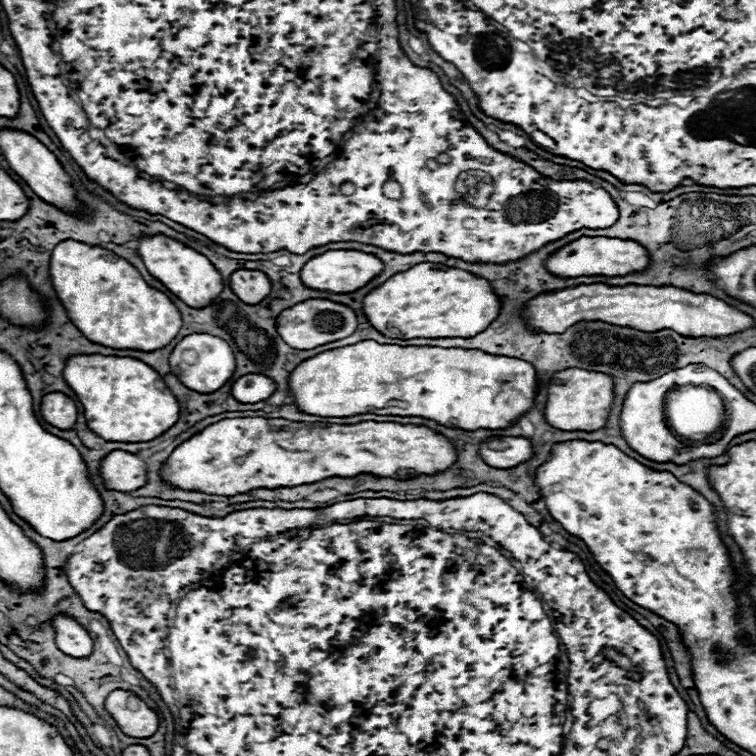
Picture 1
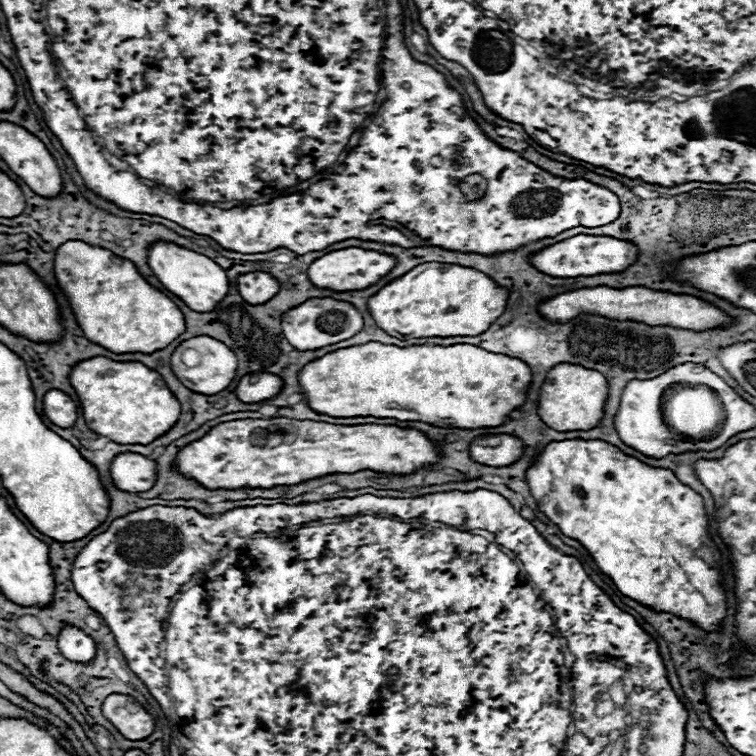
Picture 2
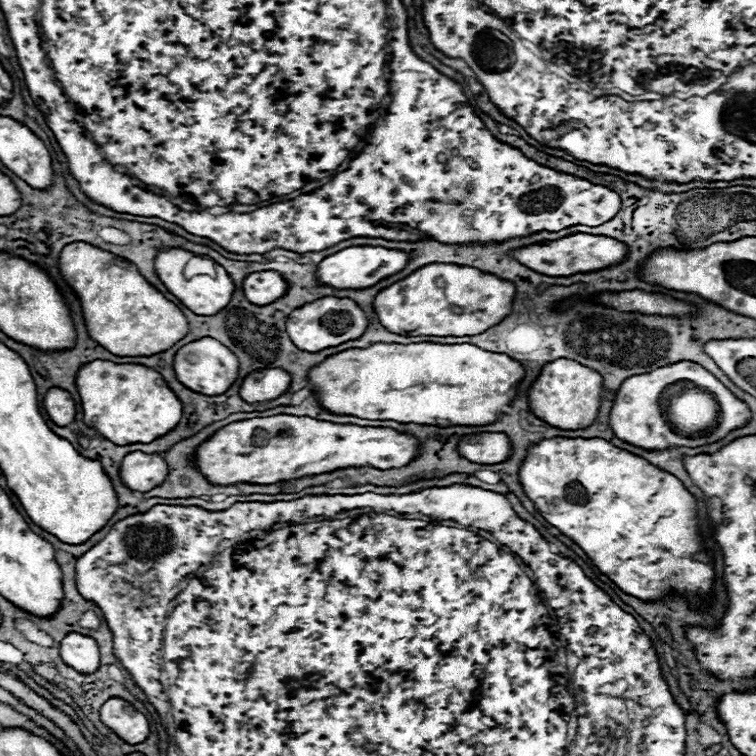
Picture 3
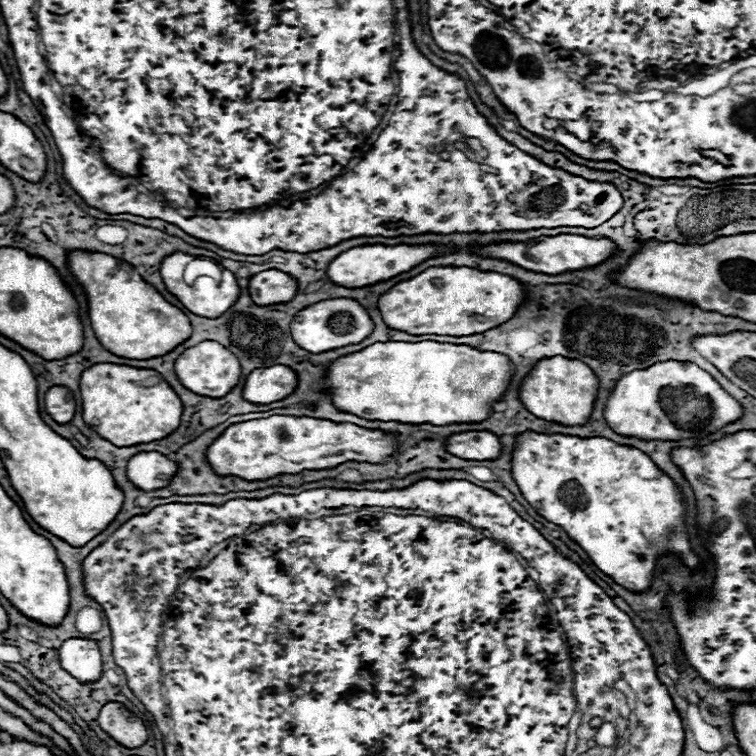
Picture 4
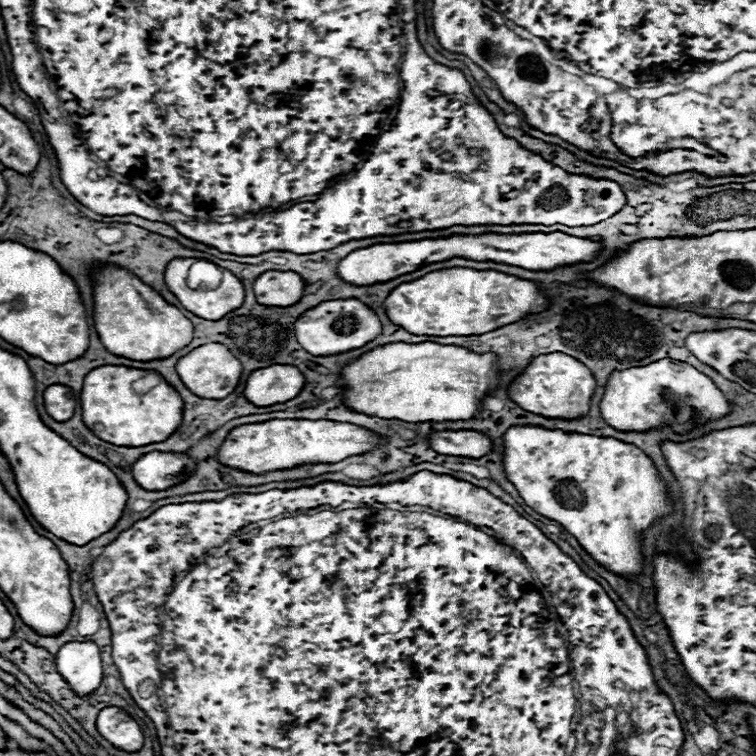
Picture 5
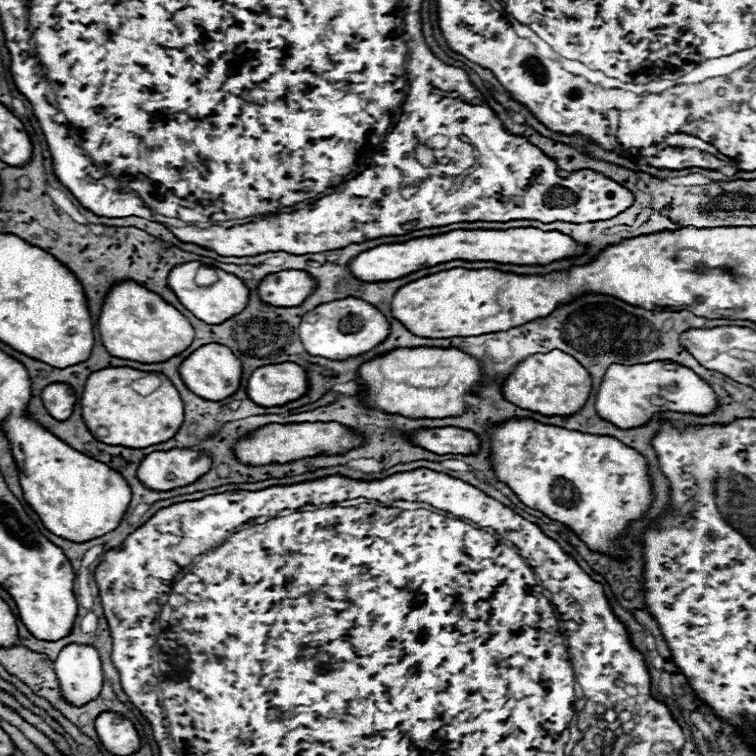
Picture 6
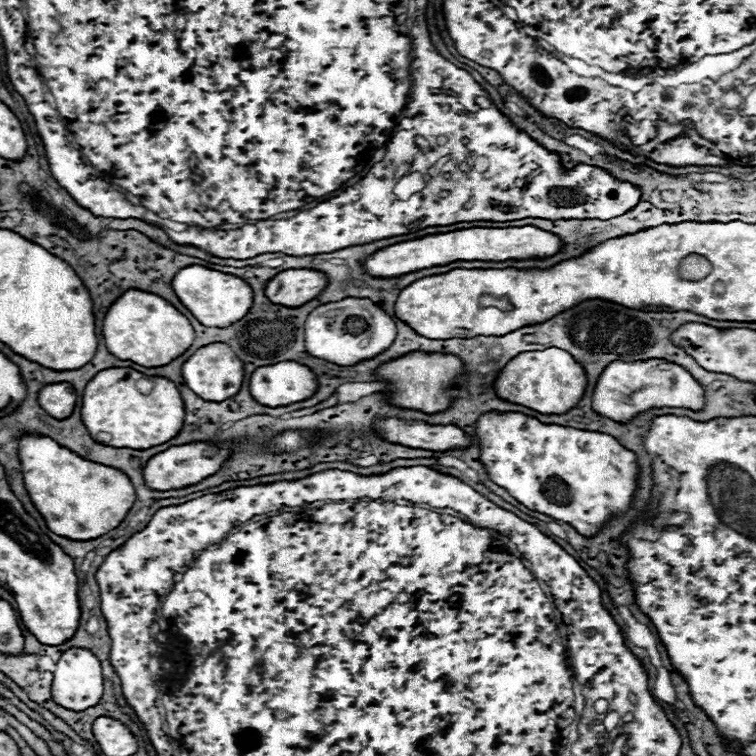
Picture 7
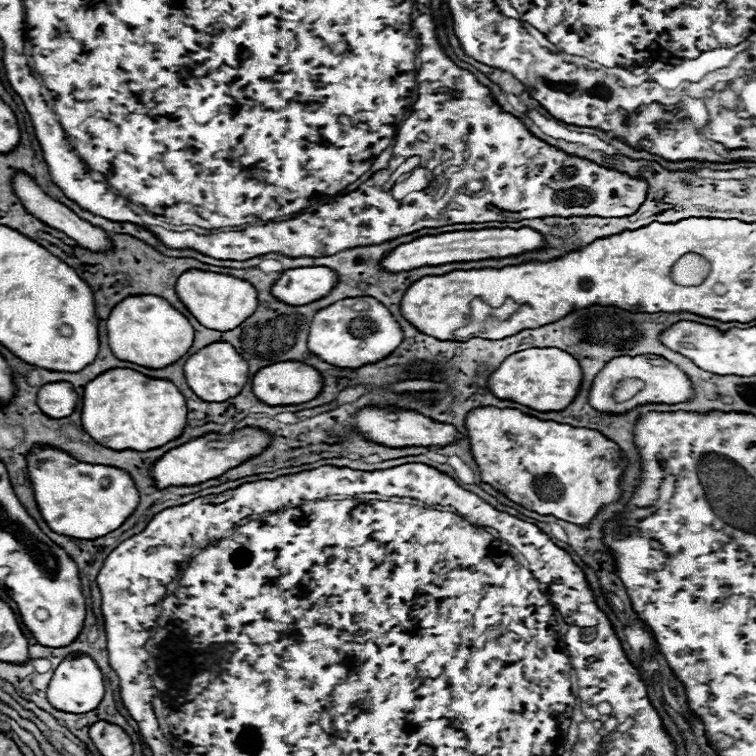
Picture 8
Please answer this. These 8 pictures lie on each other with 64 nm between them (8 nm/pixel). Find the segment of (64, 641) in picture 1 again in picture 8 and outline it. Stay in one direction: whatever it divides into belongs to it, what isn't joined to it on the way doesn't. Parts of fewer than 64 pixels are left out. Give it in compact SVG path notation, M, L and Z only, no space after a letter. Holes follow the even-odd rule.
M70 654L66 656L58 668L54 670L54 676L48 684L46 690L48 702L62 712L72 712L72 714L84 714L90 712L94 708L98 708L98 704L104 698L104 680L102 680L102 672L96 666L96 662L86 656L86 654Z

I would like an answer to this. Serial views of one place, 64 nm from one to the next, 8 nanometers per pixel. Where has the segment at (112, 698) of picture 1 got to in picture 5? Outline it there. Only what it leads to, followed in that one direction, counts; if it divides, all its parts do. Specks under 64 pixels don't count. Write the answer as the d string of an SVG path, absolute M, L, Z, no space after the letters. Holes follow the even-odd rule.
M104 708L96 720L98 732L118 750L136 752L144 744L140 726L120 708Z

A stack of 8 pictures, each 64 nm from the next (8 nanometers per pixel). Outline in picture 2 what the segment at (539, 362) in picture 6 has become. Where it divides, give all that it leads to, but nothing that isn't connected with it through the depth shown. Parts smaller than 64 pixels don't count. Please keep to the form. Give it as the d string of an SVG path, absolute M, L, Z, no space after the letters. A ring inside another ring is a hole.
M556 364L548 370L540 392L538 392L538 416L550 424L550 428L558 428L558 432L572 430L590 430L598 420L602 420L604 404L608 400L608 384L606 378L596 372L582 368L578 364Z

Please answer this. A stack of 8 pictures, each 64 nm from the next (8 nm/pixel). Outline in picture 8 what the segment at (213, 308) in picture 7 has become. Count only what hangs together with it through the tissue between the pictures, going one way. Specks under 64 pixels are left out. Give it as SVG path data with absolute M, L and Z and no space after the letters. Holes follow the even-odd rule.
M202 270L184 272L178 278L176 292L178 292L178 298L182 300L182 304L186 304L190 314L202 326L206 326L210 330L218 330L218 332L226 332L226 330L240 326L258 308L256 288L246 280L226 276L226 274L214 274L214 272L202 272Z

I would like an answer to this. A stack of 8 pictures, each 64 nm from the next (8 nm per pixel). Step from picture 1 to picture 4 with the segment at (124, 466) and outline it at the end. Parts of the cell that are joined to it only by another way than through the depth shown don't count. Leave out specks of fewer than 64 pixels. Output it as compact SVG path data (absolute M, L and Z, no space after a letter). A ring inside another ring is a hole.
M140 452L128 462L128 476L138 488L158 490L172 482L178 464L160 452Z

